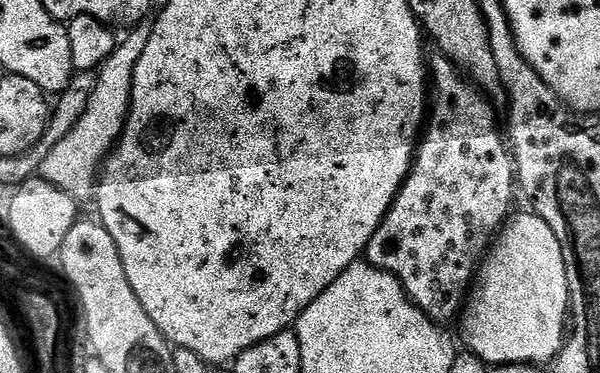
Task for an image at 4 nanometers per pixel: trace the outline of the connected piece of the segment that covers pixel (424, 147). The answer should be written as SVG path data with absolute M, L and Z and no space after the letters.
M440 55L434 57L431 61L431 108L419 137L413 166L393 206L365 248L364 256L370 265L399 278L406 295L432 321L446 323L460 314L471 282L489 246L510 216L513 193L515 197L515 170L511 150L502 130L501 133L497 130L497 121L489 107L490 98L468 80L452 61Z

